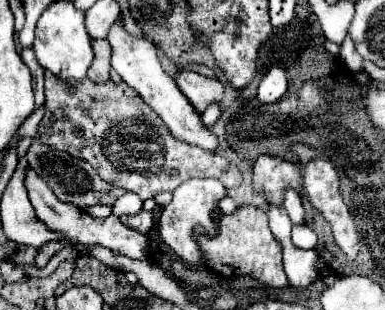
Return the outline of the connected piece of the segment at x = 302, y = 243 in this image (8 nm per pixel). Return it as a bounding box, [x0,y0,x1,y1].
[291,225,317,249]

